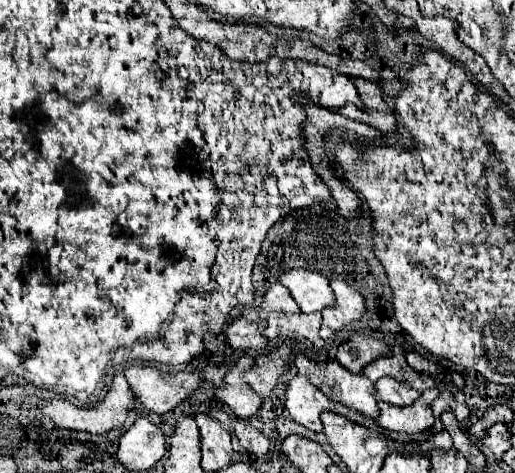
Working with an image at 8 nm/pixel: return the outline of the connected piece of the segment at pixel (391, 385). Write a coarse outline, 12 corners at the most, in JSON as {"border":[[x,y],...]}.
{"border":[[393,378],[375,384],[375,398],[391,406],[411,406],[421,392]]}

